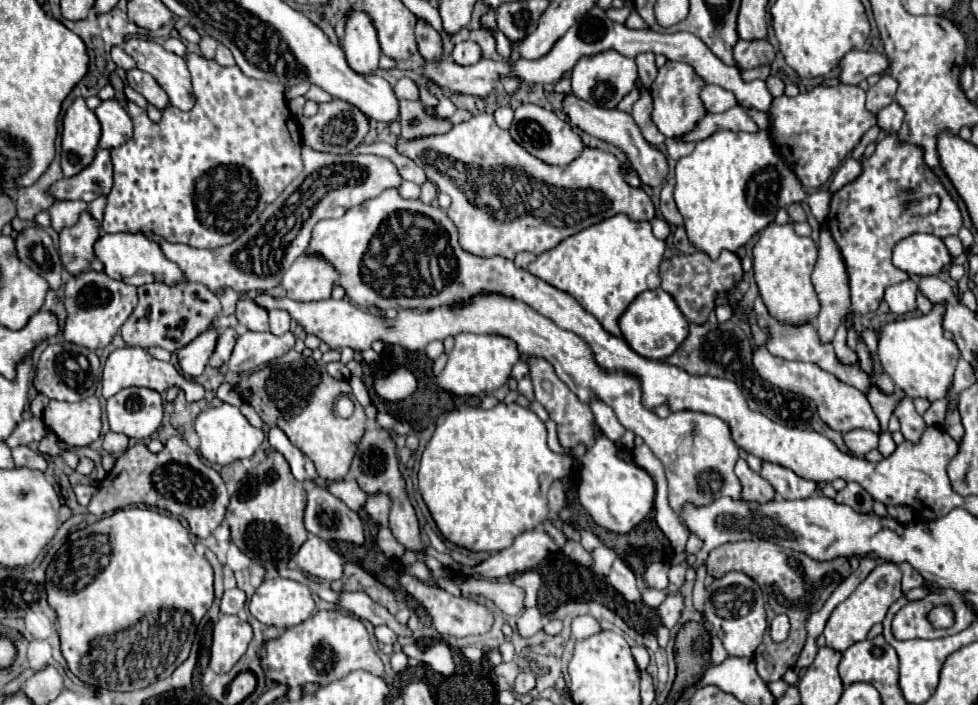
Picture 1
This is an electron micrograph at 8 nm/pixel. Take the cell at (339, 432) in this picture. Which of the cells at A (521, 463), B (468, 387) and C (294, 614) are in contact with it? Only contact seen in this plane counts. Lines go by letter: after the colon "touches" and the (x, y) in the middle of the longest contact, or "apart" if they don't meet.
A: apart
B: apart
C: apart

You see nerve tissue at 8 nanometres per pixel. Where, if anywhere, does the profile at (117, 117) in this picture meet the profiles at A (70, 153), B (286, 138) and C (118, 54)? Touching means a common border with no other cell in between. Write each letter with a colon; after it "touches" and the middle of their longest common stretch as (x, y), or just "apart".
A: touches (100, 128)
B: touches (132, 127)
C: apart

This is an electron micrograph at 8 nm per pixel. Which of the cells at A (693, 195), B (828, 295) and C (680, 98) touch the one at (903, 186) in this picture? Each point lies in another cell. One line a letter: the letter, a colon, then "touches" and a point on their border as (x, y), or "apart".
A: touches (829, 208)
B: touches (845, 267)
C: apart

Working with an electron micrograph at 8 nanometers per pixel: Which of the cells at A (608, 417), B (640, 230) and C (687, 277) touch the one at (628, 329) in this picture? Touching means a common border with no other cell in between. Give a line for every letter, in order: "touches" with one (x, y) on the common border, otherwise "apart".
A: apart
B: touches (629, 306)
C: touches (676, 302)

